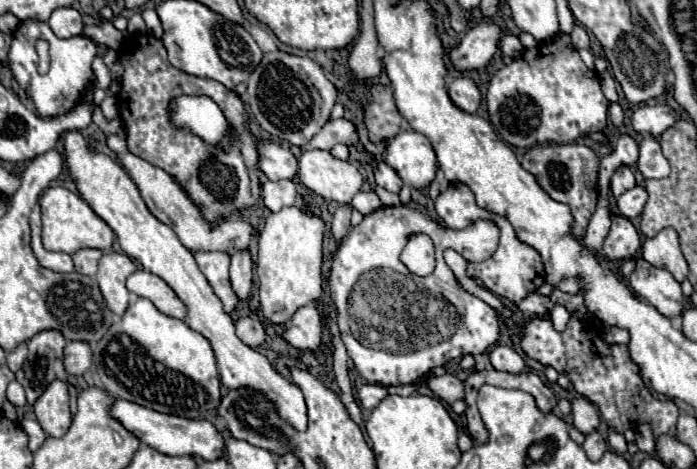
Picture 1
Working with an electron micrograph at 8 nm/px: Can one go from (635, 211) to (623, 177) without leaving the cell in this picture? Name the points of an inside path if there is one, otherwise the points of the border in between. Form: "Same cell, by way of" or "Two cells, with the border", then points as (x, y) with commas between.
Two cells, with the border (614, 199), (619, 198), (623, 193), (625, 193), (625, 191), (633, 189), (633, 187), (636, 186)

